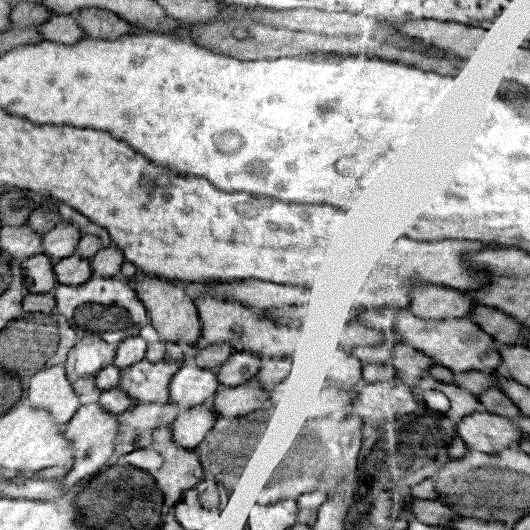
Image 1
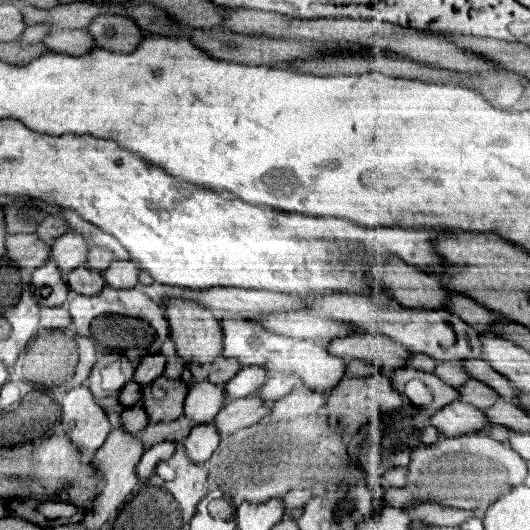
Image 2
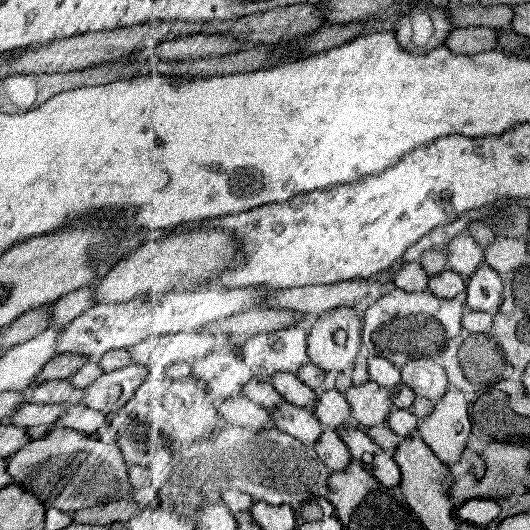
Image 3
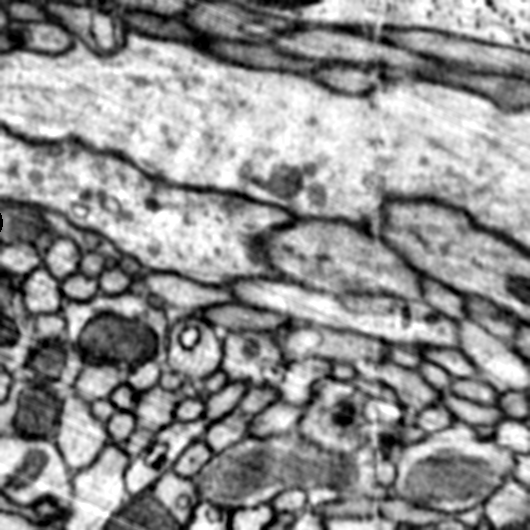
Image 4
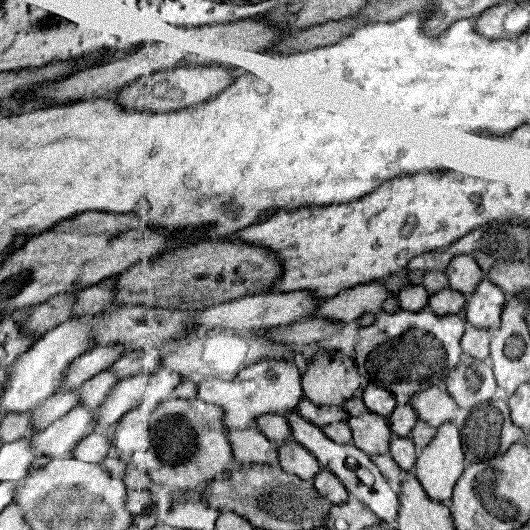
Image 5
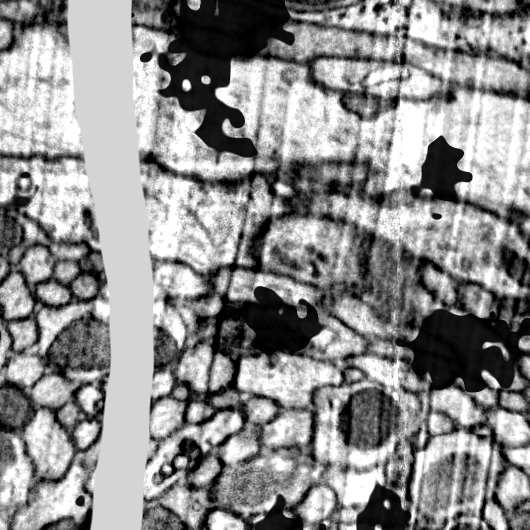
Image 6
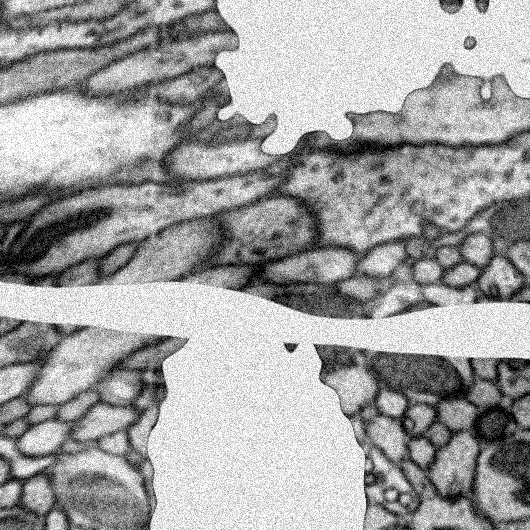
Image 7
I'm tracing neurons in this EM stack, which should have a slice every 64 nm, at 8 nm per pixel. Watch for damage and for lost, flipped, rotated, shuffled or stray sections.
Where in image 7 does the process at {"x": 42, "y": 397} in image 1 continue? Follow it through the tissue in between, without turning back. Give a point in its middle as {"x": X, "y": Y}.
{"x": 454, "y": 462}

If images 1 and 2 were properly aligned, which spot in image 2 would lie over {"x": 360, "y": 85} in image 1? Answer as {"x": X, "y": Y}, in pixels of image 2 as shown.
{"x": 375, "y": 94}

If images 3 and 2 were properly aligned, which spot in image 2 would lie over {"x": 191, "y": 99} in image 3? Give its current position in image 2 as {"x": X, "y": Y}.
{"x": 338, "y": 99}

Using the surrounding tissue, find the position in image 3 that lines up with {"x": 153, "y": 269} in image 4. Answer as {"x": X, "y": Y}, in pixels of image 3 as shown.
{"x": 376, "y": 269}

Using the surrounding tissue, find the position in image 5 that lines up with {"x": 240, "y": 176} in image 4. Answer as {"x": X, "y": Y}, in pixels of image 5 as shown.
{"x": 280, "y": 197}

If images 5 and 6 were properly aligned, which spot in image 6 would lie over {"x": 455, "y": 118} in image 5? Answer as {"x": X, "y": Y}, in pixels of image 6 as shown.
{"x": 53, "y": 133}

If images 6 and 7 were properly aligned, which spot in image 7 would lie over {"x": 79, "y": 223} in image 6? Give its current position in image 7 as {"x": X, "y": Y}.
{"x": 429, "y": 208}

